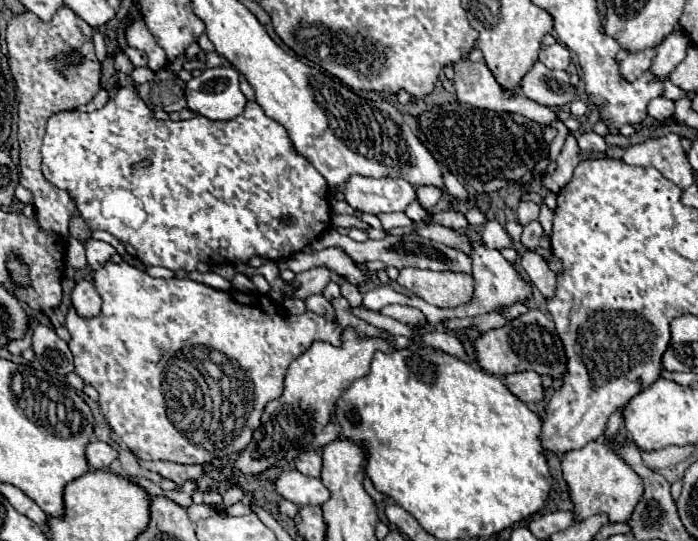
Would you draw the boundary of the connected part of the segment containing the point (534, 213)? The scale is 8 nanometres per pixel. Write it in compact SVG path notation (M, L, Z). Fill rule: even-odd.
M520 202L516 214L518 214L518 222L520 224L528 224L532 220L538 220L540 204L536 204L536 202Z

